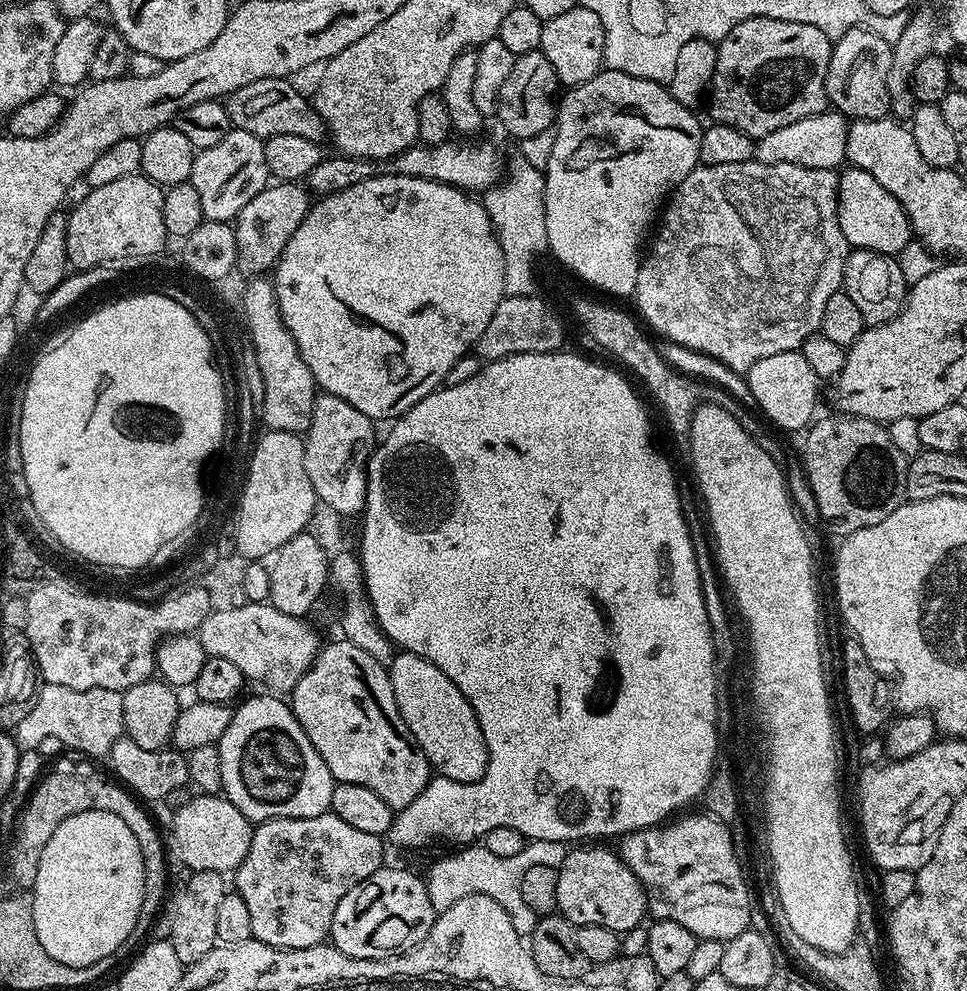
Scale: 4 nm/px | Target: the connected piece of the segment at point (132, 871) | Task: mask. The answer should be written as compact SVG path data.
M83 812L63 820L42 852L37 880L30 888L34 928L46 954L70 967L86 967L112 955L130 936L143 902L143 862L138 838L118 814Z

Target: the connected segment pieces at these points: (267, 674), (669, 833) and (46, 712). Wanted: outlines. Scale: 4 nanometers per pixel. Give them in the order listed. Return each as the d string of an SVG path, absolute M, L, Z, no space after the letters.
M240 602L237 608L213 611L204 619L198 637L208 656L226 658L226 662L234 662L249 681L257 680L273 693L288 694L308 673L322 649L322 639L308 622L299 616L282 614L271 602Z
M711 814L703 815L681 815L679 818L656 824L653 828L627 832L619 837L618 855L644 887L644 896L648 900L647 915L652 920L678 922L678 926L686 926L686 930L690 930L690 934L694 934L697 941L726 942L730 938L738 938L738 934L750 927L754 917L752 896L748 893L744 872L740 869L742 860L735 854L734 832L728 829L731 827Z
M44 684L37 691L32 709L14 730L16 744L21 750L39 749L45 737L59 737L65 749L88 758L107 757L114 742L123 736L121 693L101 688L70 690L70 686L57 684Z

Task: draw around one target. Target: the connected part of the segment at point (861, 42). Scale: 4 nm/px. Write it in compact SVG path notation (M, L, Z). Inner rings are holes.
M851 28L832 45L826 74L826 90L831 107L852 120L882 120L889 115L886 74L892 61L892 45L865 28Z

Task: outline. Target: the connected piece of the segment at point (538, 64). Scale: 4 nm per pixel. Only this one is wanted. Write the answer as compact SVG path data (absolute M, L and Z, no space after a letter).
M539 50L530 54L522 54L516 58L506 83L502 86L502 94L496 103L495 115L500 116L500 124L516 136L517 141L534 138L534 134L542 134L542 130L553 127L558 111L558 81L554 74L554 66Z

